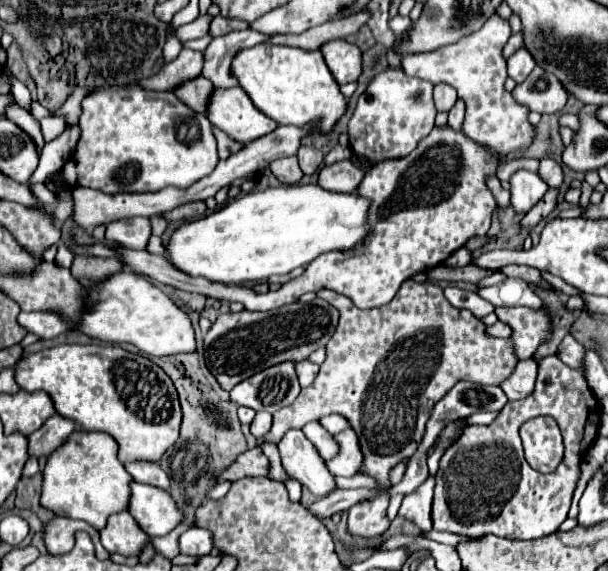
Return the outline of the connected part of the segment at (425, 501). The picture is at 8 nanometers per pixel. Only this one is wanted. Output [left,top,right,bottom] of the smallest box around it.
[399,478,435,532]

